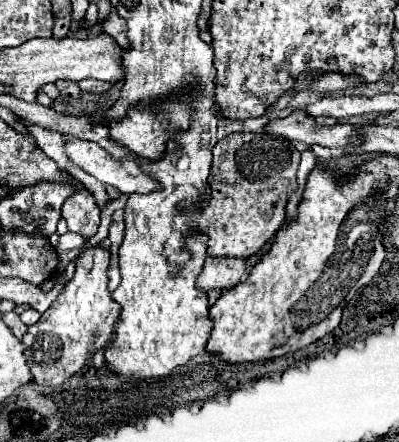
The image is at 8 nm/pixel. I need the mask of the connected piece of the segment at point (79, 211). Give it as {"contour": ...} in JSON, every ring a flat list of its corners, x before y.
{"contour":[[79,188,61,208,61,214,67,220,67,228,81,234,83,238,95,236,101,223,100,213,95,196,85,188]]}

